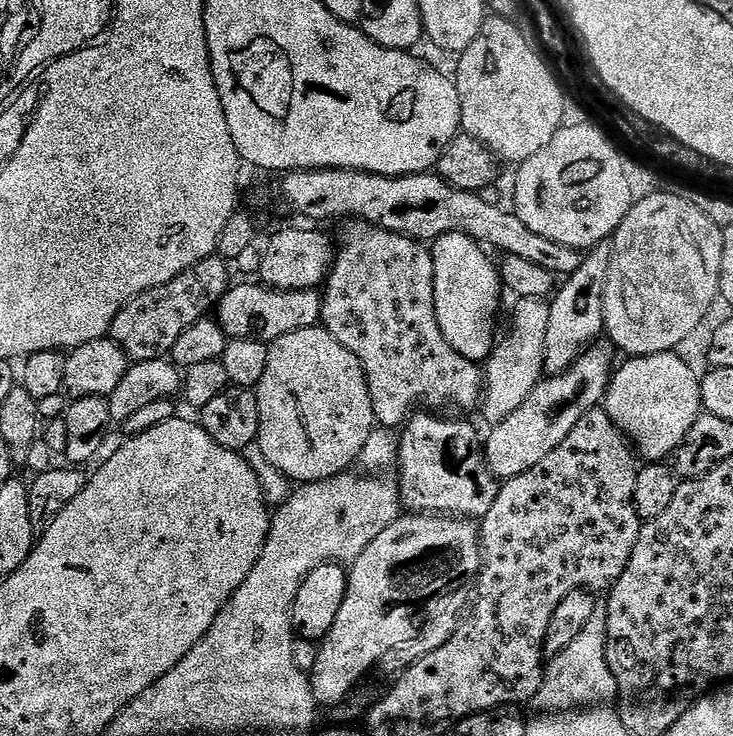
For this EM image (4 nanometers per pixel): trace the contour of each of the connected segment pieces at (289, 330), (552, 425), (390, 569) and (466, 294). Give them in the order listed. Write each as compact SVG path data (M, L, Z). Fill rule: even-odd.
M260 282L255 283L233 283L214 309L214 318L229 340L257 340L271 345L273 340L282 338L282 334L294 334L294 330L315 328L321 323L324 298L317 289L278 290Z
M597 342L591 345L567 370L541 379L534 390L530 390L530 398L526 398L526 402L522 402L514 414L493 423L492 433L486 436L483 446L488 468L497 481L526 474L530 466L538 466L538 462L542 462L550 450L562 446L566 434L570 434L570 430L582 422L582 414L601 407L604 397L608 395L608 381L612 379L614 371L612 352L614 348L611 343Z
M404 514L386 527L347 569L348 589L342 610L338 610L334 626L330 626L324 639L319 641L314 670L310 674L317 705L324 709L342 703L351 694L352 687L371 668L375 669L379 665L386 650L394 650L410 642L410 638L418 638L426 619L426 605L439 596L459 593L468 576L470 580L479 573L481 563L480 533L471 519L439 514Z
M461 232L434 241L434 314L442 326L442 338L470 362L483 365L496 349L496 315L500 312L500 269L487 256L479 240Z

